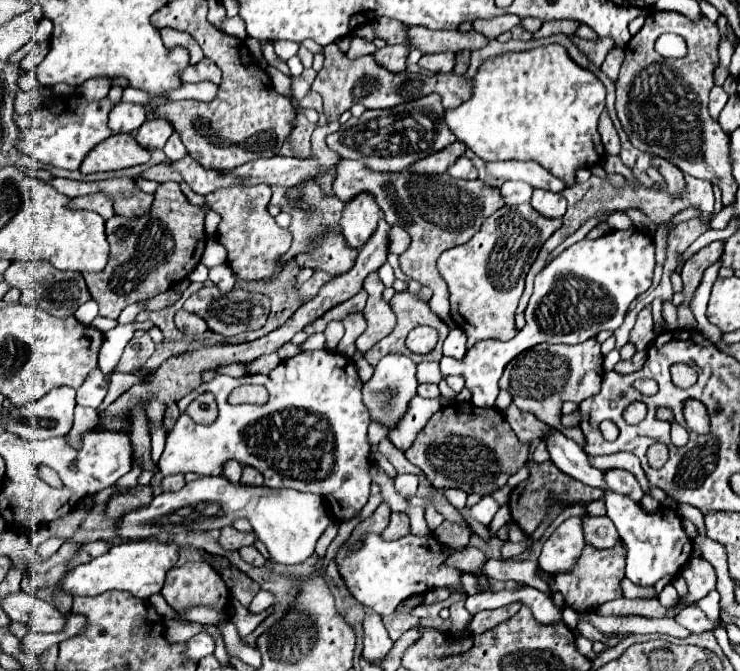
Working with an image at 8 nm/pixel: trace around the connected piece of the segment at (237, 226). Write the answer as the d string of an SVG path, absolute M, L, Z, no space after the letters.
M233 185L217 189L205 197L205 205L221 215L217 227L217 241L227 249L227 265L241 281L269 281L275 273L277 261L281 261L281 257L291 247L293 235L287 229L281 229L269 215L269 199L269 185Z

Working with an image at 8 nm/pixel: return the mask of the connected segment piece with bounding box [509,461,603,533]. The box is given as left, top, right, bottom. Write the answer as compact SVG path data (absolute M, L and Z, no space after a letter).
M529 461L527 469L531 471L529 479L519 483L513 489L511 499L509 499L509 509L511 509L513 523L517 523L523 529L523 533L533 533L543 523L549 507L553 507L555 503L591 503L591 501L597 501L597 499L603 497L601 489L587 487L587 485L571 479L569 475L563 475L551 461L547 461L547 463Z

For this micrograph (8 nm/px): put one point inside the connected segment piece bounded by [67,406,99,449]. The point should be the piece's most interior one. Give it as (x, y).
(85, 419)

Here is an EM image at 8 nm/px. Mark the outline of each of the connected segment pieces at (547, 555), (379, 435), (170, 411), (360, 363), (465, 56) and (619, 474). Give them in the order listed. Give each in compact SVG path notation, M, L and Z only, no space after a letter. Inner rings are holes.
M569 517L543 543L543 551L539 555L539 567L549 575L569 571L579 559L583 547L585 541L583 541L581 519Z
M371 421L369 423L369 443L371 443L371 447L375 449L377 443L381 439L385 439L385 437L387 437L387 427L383 423L379 423L379 421Z
M176 403L171 404L167 408L167 411L163 420L163 426L165 428L166 433L174 426L179 415L180 413Z
M363 357L355 361L354 364L361 380L363 383L366 383L373 375L374 368L369 365L369 363L367 363L366 359Z
M459 51L455 57L457 57L457 65L455 65L455 69L453 69L453 71L455 71L457 75L465 75L465 71L469 69L471 53L469 53L469 51Z
M611 469L611 471L605 473L605 481L607 481L607 485L609 485L613 491L623 493L623 495L635 499L635 501L639 501L639 499L643 497L643 491L641 491L637 479L635 479L631 473L627 473L627 471Z

